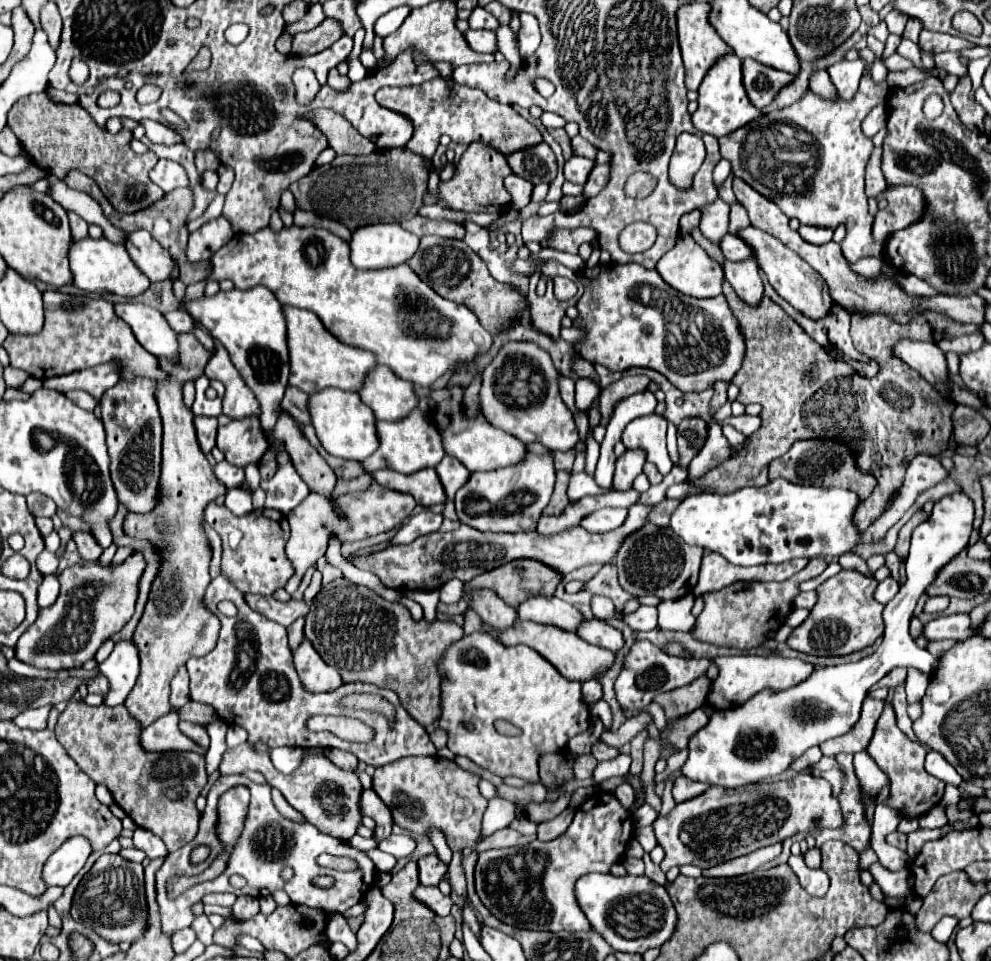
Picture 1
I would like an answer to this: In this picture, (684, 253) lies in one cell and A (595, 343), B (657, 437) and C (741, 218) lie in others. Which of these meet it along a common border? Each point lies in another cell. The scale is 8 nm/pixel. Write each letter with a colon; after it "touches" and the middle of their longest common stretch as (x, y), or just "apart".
A: touches (682, 292)
B: apart
C: apart

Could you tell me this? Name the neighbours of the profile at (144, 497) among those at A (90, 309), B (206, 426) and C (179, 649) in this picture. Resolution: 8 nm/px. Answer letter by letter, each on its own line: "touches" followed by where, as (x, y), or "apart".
A: touches (138, 375)
B: apart
C: touches (160, 453)

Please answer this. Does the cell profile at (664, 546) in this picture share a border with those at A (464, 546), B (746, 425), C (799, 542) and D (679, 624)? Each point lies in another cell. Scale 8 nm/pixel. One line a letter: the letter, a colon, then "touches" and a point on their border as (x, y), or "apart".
A: touches (625, 539)
B: apart
C: touches (684, 540)
D: touches (676, 598)

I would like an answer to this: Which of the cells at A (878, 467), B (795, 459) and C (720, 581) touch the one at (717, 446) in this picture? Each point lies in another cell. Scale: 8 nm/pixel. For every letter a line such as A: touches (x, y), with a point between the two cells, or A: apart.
A: touches (708, 470)
B: apart
C: apart

